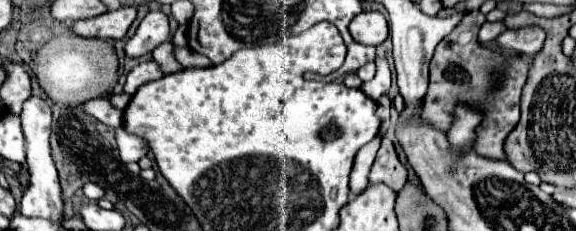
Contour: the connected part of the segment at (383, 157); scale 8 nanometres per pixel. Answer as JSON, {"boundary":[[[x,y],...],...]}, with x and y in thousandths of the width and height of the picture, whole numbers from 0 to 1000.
{"boundary":[[[663,597],[663,632],[642,745],[642,788],[667,788],[670,805],[691,831],[705,797],[705,771],[705,719],[691,693],[684,623],[674,597]]]}

